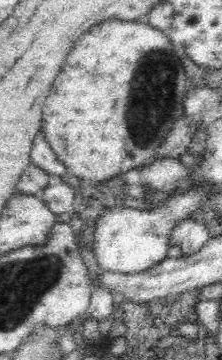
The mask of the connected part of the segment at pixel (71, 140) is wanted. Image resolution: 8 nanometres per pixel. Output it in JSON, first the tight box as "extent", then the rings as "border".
{"extent":[42,19,188,182],"border":[[[121,19],[104,21],[98,27],[90,27],[90,31],[86,31],[86,35],[82,35],[78,39],[78,43],[74,45],[74,49],[68,53],[66,63],[64,63],[60,75],[56,77],[56,81],[54,81],[54,85],[50,89],[50,95],[46,99],[46,105],[42,109],[44,111],[42,113],[42,133],[44,133],[44,137],[46,137],[46,141],[50,144],[52,151],[67,167],[69,175],[88,182],[107,182],[110,178],[116,178],[119,173],[126,172],[132,168],[139,168],[144,165],[146,159],[155,157],[157,149],[161,146],[162,140],[170,131],[174,121],[185,115],[183,102],[186,95],[187,82],[188,79],[186,78],[186,72],[184,72],[180,56],[173,51],[172,42],[165,32],[139,21],[122,21]]]}

